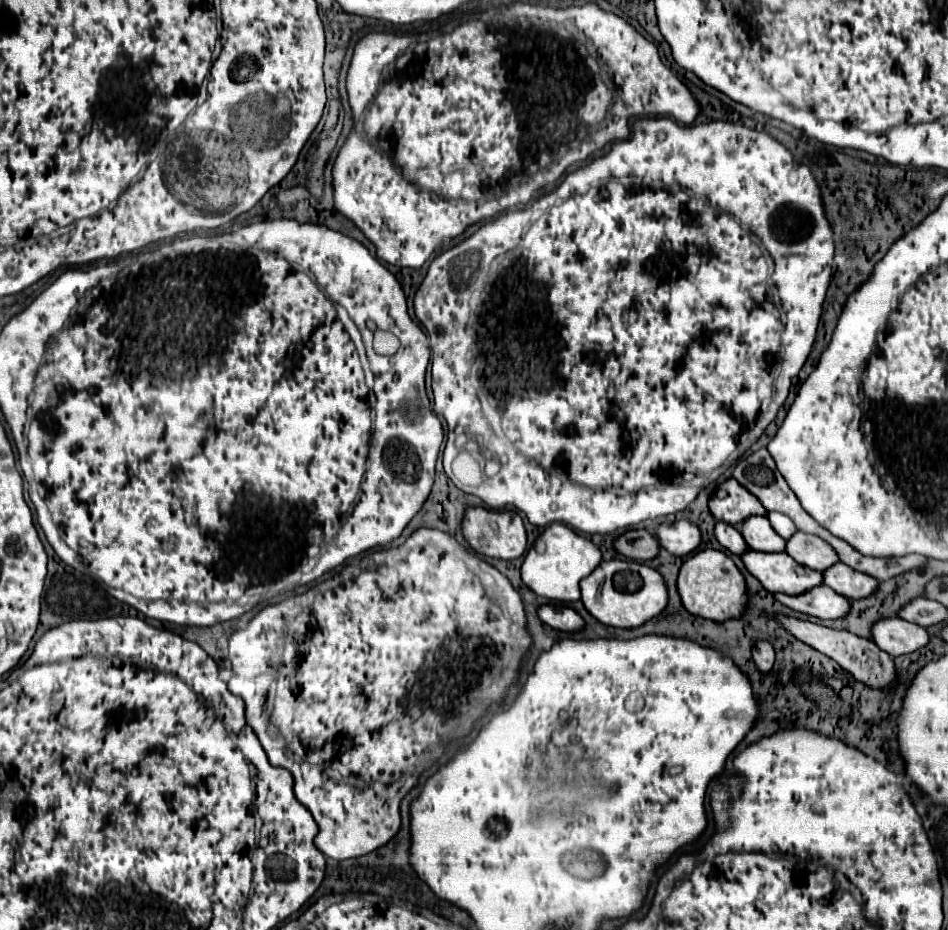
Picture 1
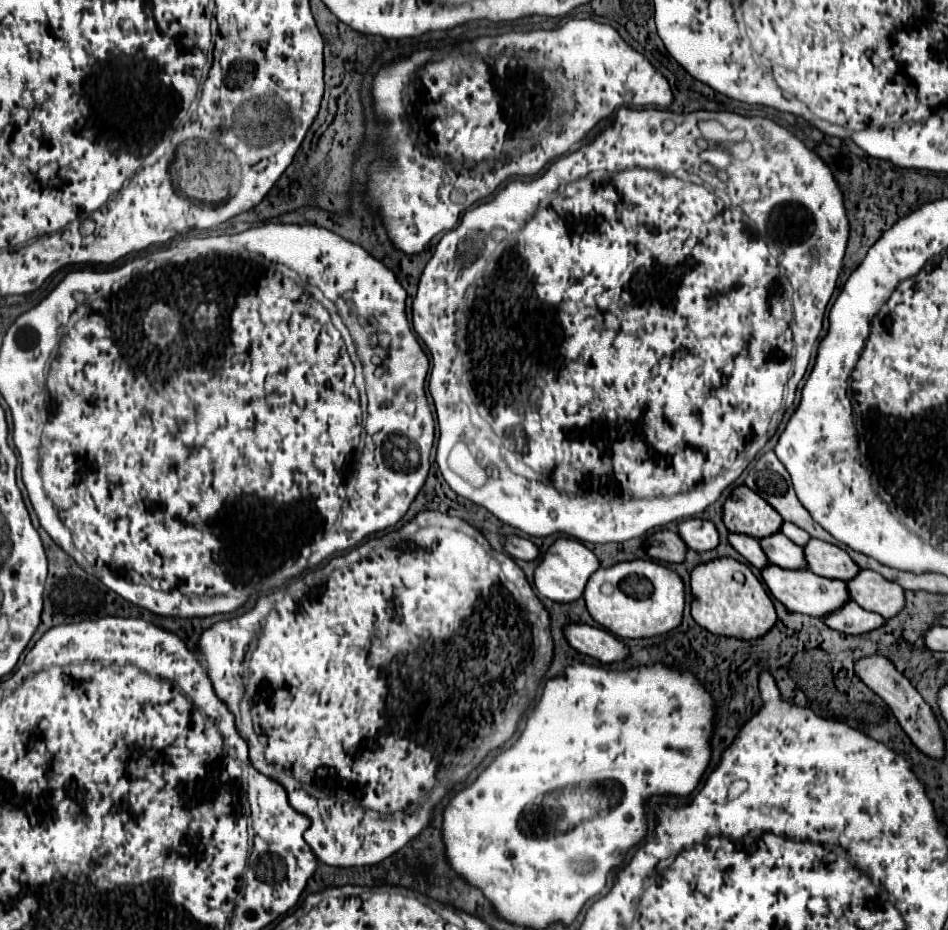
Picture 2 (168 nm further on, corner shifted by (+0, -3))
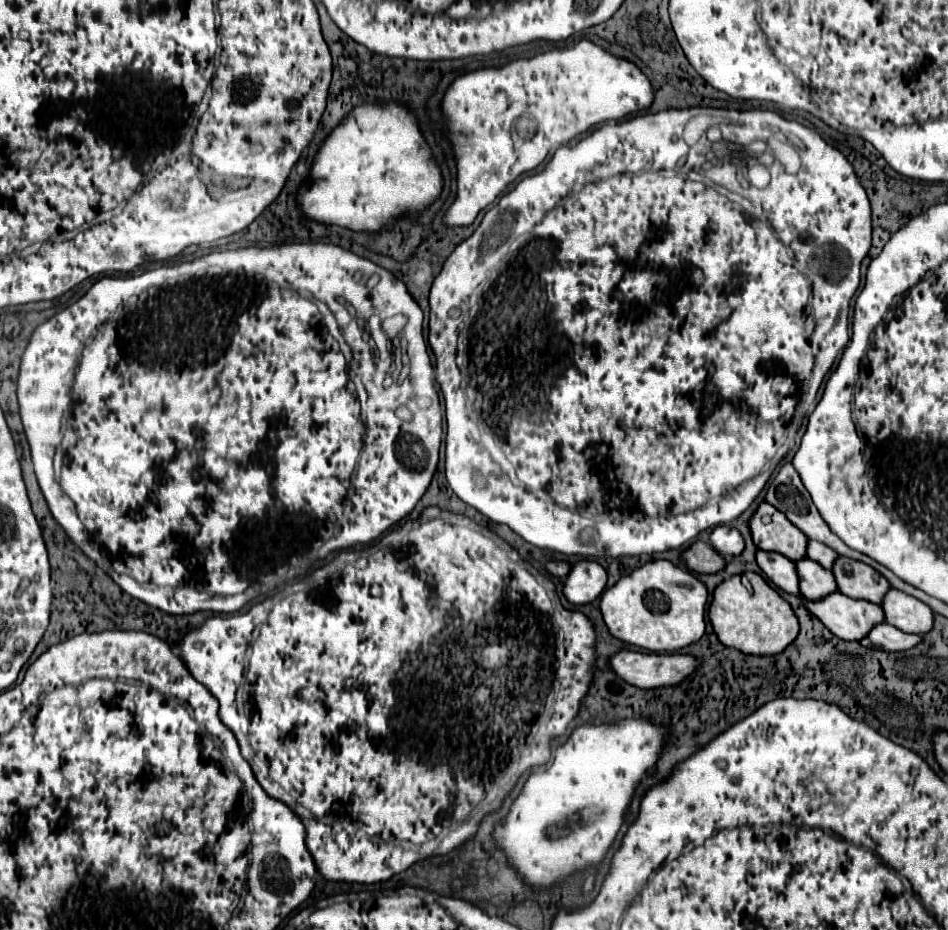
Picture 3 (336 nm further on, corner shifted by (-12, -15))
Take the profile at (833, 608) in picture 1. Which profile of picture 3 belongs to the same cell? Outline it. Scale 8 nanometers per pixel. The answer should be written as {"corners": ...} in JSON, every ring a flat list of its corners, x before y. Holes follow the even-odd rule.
{"corners":[[884,622,884,624,874,626,872,632,860,644,866,648,874,648,874,650,882,648,888,652,900,652,900,650,910,650,920,642,922,642,922,636,902,632,902,630]]}

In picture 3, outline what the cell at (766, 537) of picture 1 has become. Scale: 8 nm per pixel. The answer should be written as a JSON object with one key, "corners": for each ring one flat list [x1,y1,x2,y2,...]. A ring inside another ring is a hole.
{"corners":[[808,558,796,564,798,564,798,576,800,576,800,594,806,600,822,600,822,596,838,592,832,572,826,572,820,564]]}

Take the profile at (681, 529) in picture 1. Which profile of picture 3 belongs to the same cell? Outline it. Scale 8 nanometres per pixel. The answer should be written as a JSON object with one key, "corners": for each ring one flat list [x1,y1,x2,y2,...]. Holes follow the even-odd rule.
{"corners":[[718,526,710,534,710,544,714,544,724,556,738,556,744,550,744,538,734,526]]}

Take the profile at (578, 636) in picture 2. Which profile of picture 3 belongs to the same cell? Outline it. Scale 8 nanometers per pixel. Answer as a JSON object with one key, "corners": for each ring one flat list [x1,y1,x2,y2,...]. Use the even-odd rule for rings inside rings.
{"corners":[[622,650,610,658,614,672,638,688,676,686,698,670,700,660,690,654,652,654]]}

